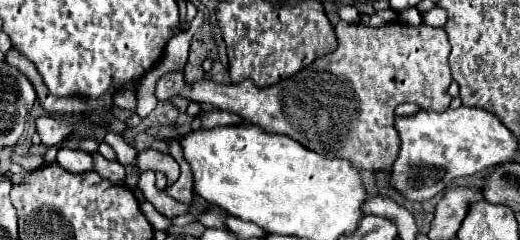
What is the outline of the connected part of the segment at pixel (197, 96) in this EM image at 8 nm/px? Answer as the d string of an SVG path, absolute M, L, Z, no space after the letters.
M339 21L335 25L335 35L337 35L337 49L333 53L315 59L311 65L307 65L293 77L287 77L271 87L257 89L253 81L243 81L239 85L227 87L207 77L195 83L185 83L181 71L171 71L157 79L155 97L157 101L167 101L179 95L199 105L207 103L221 111L229 111L243 119L249 119L251 123L259 125L261 129L269 133L289 135L291 139L299 141L303 147L319 155L347 159L357 169L389 171L401 145L401 139L393 127L395 107L399 103L415 103L417 107L423 107L429 111L445 111L451 103L451 95L447 93L449 83L451 83L451 71L449 71L449 61L447 61L451 45L447 41L447 33L441 27L435 29L429 25L411 29L405 25L391 23L381 29L371 29L371 27L349 25L345 21Z

